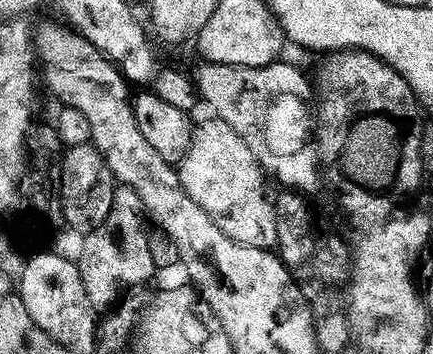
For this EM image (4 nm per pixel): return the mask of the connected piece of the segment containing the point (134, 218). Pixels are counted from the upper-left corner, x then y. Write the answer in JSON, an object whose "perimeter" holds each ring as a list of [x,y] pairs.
{"perimeter":[[[117,188],[114,207],[106,223],[87,234],[83,241],[78,264],[82,271],[82,283],[86,283],[86,295],[90,295],[90,303],[97,311],[111,310],[111,305],[127,289],[136,289],[152,276],[157,276],[158,270],[150,255],[150,218],[138,191],[134,189]]]}

